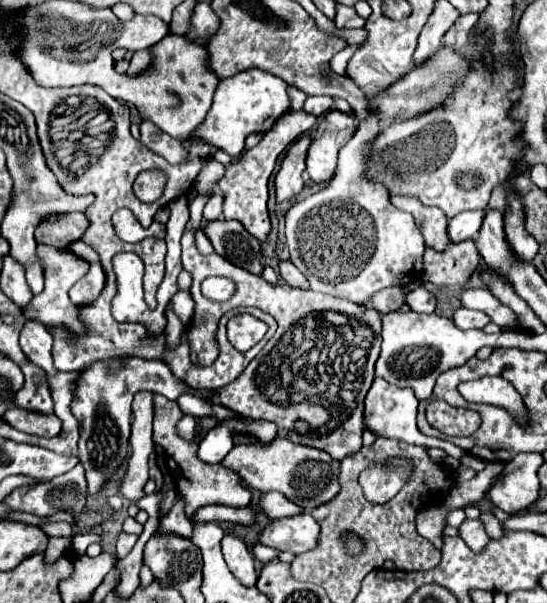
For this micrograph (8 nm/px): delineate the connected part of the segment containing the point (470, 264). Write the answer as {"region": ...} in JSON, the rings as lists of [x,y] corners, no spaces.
{"region":[[[473,240],[453,244],[445,252],[427,248],[423,256],[425,268],[421,280],[437,286],[459,286],[465,284],[467,278],[475,272],[477,262],[479,262],[479,252]]]}

